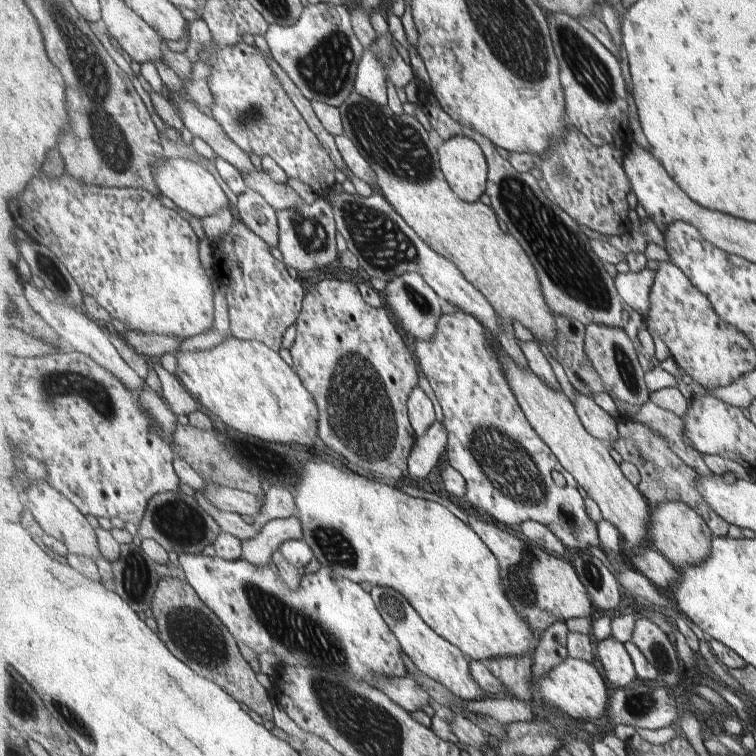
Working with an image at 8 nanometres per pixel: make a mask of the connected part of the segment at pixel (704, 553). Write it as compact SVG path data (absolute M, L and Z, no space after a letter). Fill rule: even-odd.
M661 502L651 509L651 544L678 569L703 564L711 556L713 532L699 513L684 502Z

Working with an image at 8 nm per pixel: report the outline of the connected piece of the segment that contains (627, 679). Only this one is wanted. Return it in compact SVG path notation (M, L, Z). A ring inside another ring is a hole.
M610 636L600 641L596 650L605 678L613 686L622 689L635 684L638 671L625 643Z

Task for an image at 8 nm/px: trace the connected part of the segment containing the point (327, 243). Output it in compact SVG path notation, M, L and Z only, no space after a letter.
M325 197L316 198L311 204L299 204L291 210L277 210L279 218L278 250L294 271L323 270L339 258L337 251L337 222L335 208Z

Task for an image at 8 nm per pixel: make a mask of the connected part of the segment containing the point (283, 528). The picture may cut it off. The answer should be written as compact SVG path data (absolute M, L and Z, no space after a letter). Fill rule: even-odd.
M295 514L286 519L273 519L263 525L257 534L243 542L243 556L253 566L261 568L273 561L273 552L285 542L293 539L303 539L303 524Z

